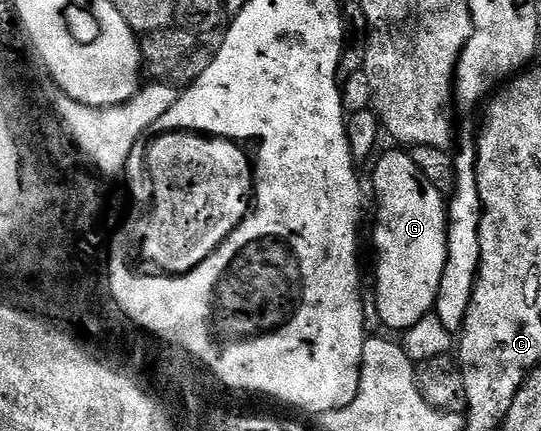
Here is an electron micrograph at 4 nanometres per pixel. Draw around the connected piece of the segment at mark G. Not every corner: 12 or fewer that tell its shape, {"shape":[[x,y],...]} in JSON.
{"shape":[[395,147],[376,163],[379,317],[435,308],[448,202]]}

